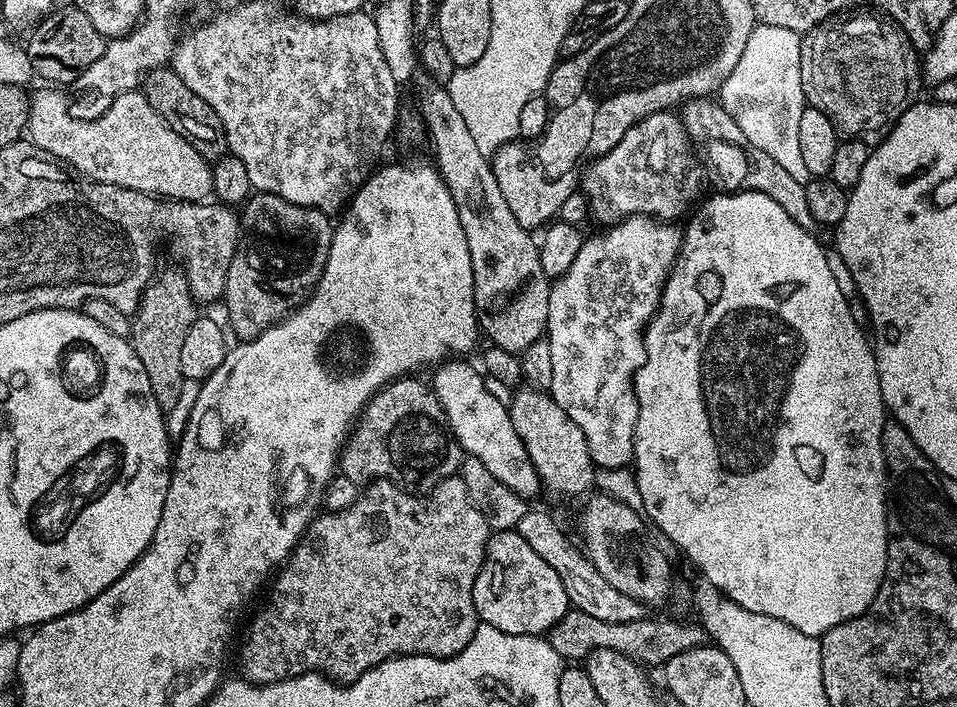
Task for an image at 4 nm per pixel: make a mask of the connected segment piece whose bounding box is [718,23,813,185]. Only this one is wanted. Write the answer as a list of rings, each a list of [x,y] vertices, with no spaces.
[[[757,23],[756,29],[738,58],[738,66],[730,70],[730,78],[722,82],[718,101],[734,118],[747,143],[771,155],[798,182],[806,185],[813,179],[806,170],[798,146],[798,121],[806,107],[802,90],[801,33],[785,30],[783,26]]]

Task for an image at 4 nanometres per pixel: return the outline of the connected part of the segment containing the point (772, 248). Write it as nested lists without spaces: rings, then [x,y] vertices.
[[[720,190],[717,193],[717,196],[710,197],[708,201],[705,199],[691,213],[692,221],[689,222],[688,229],[686,227],[683,229],[682,243],[676,254],[676,264],[672,267],[672,273],[664,284],[660,295],[660,306],[656,310],[656,315],[652,317],[651,323],[644,329],[644,365],[637,370],[634,377],[636,397],[640,405],[638,406],[638,420],[634,426],[632,464],[634,469],[636,468],[636,492],[640,495],[641,504],[639,507],[642,509],[643,515],[650,521],[651,527],[656,527],[670,543],[677,544],[688,555],[689,562],[700,571],[699,575],[711,582],[722,595],[738,602],[738,606],[746,606],[746,610],[754,610],[754,614],[766,614],[770,618],[778,618],[782,622],[794,626],[794,630],[802,630],[802,634],[810,634],[819,638],[826,630],[862,615],[872,605],[872,600],[880,589],[888,561],[886,469],[884,451],[880,441],[886,423],[886,409],[876,369],[876,354],[869,337],[866,332],[866,337],[864,337],[864,332],[860,329],[860,324],[856,321],[856,316],[852,313],[847,298],[844,297],[844,288],[840,285],[840,280],[836,277],[836,272],[832,269],[832,264],[828,261],[823,246],[812,237],[813,233],[809,229],[798,226],[798,222],[794,222],[794,218],[790,218],[790,214],[786,214],[786,210],[782,210],[782,206],[778,206],[778,202],[774,202],[774,198],[766,198],[766,194],[745,190]]]

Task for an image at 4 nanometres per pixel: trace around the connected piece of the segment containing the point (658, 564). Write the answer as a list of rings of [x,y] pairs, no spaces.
[[[600,494],[592,497],[580,518],[584,552],[598,573],[619,593],[645,606],[660,604],[672,588],[670,564],[665,554],[646,535],[645,519],[633,508],[612,496]]]

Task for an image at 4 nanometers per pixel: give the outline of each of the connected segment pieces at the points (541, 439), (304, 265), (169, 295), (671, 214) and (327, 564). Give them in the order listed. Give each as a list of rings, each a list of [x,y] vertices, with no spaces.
[[[524,386],[516,394],[512,402],[510,400],[509,416],[514,430],[525,444],[534,470],[540,476],[541,485],[556,496],[582,495],[591,486],[594,473],[592,455],[582,430],[574,426],[570,414],[566,414],[566,410],[562,410],[547,391]]]
[[[253,191],[244,201],[239,218],[240,242],[236,245],[236,253],[226,274],[222,305],[228,311],[227,327],[230,332],[232,327],[231,335],[236,335],[235,339],[243,342],[253,340],[258,334],[284,319],[288,313],[295,312],[315,289],[328,261],[334,224],[333,221],[328,221],[331,220],[329,213],[320,212],[310,206],[295,205],[277,194],[258,191]]]
[[[173,268],[165,272],[157,271],[153,275],[152,282],[142,294],[140,305],[131,317],[130,343],[136,351],[138,362],[142,362],[142,370],[146,370],[146,378],[150,378],[150,390],[154,390],[160,411],[165,414],[174,410],[182,394],[185,381],[181,361],[182,341],[186,338],[186,330],[190,330],[190,326],[198,319],[198,305],[190,294],[188,280],[183,271]]]
[[[672,110],[655,112],[630,126],[607,154],[595,157],[583,172],[582,192],[587,197],[591,219],[601,220],[604,226],[619,224],[627,216],[679,221],[679,216],[701,199],[700,187],[706,183],[706,172],[693,141],[681,117]]]
[[[458,474],[438,482],[427,494],[411,496],[408,492],[411,491],[405,490],[399,483],[374,480],[359,493],[357,500],[350,507],[341,512],[325,511],[308,525],[308,531],[297,544],[295,552],[279,569],[280,581],[273,586],[264,609],[253,618],[252,625],[248,628],[248,637],[240,648],[240,660],[244,663],[243,679],[249,680],[251,684],[273,684],[279,680],[288,680],[292,676],[301,676],[303,672],[318,672],[329,680],[352,684],[366,670],[387,660],[393,660],[396,656],[456,656],[470,642],[470,638],[474,638],[478,617],[472,591],[478,578],[478,570],[484,561],[484,548],[488,545],[490,535],[486,518],[482,518],[482,514],[470,502],[466,486]]]

